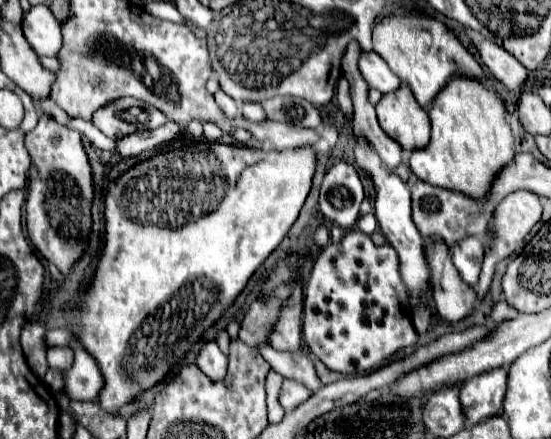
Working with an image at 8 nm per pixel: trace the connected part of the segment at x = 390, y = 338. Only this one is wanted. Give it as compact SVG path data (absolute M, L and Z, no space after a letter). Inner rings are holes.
M349 231L341 243L329 243L319 253L309 283L305 287L303 337L311 353L317 355L317 359L321 359L331 371L353 375L353 377L377 371L385 365L389 357L397 355L401 349L417 345L415 341L417 333L409 319L407 289L399 275L397 253L389 243L377 247L369 235L361 231Z

